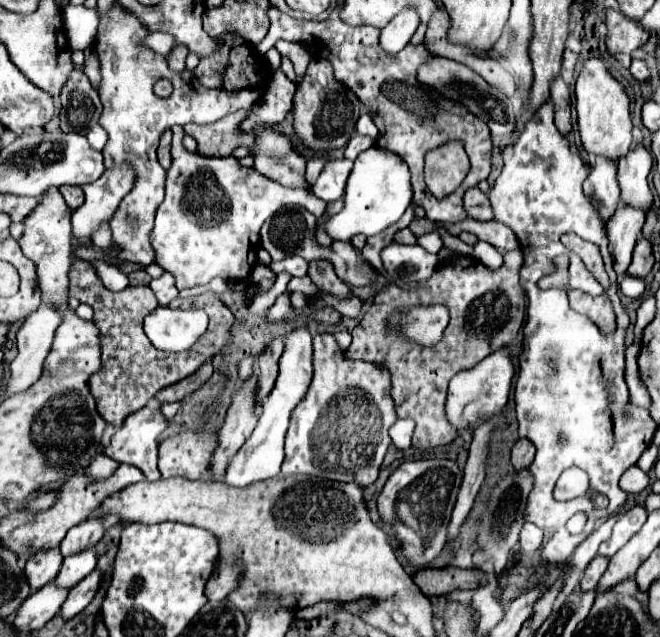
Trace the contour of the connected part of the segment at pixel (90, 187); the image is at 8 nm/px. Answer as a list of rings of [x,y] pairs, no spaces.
[[[128,164],[106,170],[96,182],[82,186],[86,200],[72,214],[72,232],[78,246],[92,244],[92,234],[102,222],[110,222],[120,200],[130,192],[134,172]]]

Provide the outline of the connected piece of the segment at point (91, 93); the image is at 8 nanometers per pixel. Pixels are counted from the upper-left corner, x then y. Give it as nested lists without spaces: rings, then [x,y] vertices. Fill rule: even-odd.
[[[74,70],[66,82],[66,86],[62,88],[62,108],[64,112],[60,112],[60,128],[64,132],[76,132],[76,134],[86,134],[88,128],[98,122],[100,118],[100,112],[102,112],[102,104],[100,104],[100,98],[98,98],[98,92],[92,88],[88,76],[80,70]]]

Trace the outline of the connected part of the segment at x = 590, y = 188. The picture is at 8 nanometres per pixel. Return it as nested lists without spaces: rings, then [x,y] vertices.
[[[604,156],[596,158],[594,170],[588,174],[584,182],[584,194],[594,202],[596,210],[600,212],[602,224],[612,218],[620,204],[620,188],[616,180],[616,164]]]

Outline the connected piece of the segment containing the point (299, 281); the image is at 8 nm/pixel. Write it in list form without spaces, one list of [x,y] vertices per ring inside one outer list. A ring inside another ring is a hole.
[[[308,276],[306,278],[292,278],[292,282],[288,284],[288,288],[290,290],[300,290],[300,292],[310,292],[310,294],[318,292],[318,288],[308,280]]]

